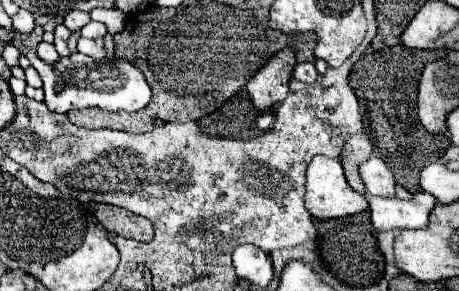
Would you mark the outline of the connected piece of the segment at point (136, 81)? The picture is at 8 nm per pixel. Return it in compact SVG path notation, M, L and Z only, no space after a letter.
M21 48L21 54L29 58L31 66L37 70L37 74L43 80L45 90L45 104L51 112L63 112L69 110L81 110L81 108L103 108L103 110L125 110L125 112L137 112L145 108L151 100L151 88L145 82L143 72L139 72L129 62L113 57L113 60L91 60L85 54L73 52L69 56L61 56L55 64L45 64L35 50Z

